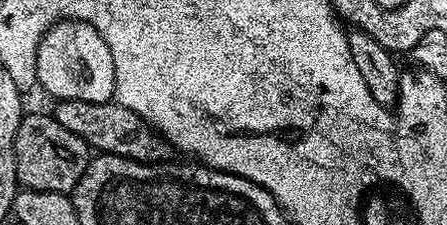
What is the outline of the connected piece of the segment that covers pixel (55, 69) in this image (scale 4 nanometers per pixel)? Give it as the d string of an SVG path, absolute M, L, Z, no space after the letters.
M60 20L46 30L37 51L37 83L57 100L110 103L114 99L115 62L99 30L82 20Z

